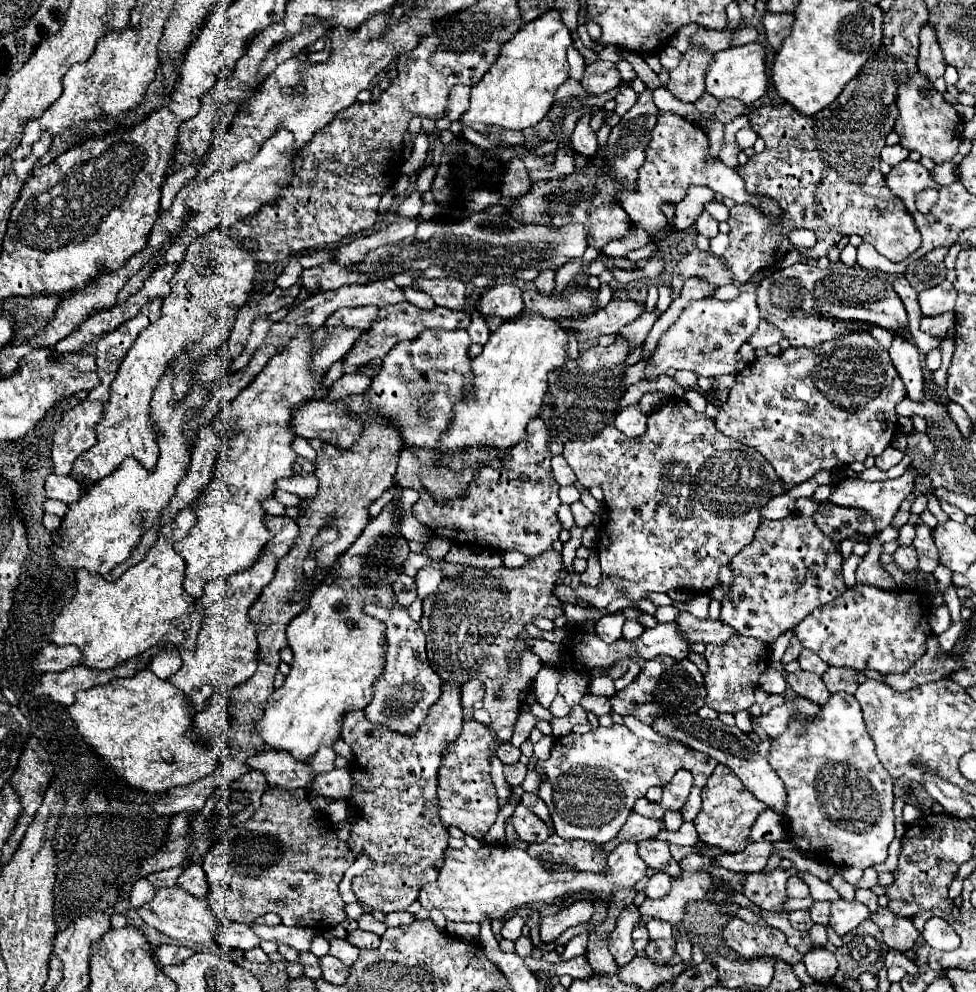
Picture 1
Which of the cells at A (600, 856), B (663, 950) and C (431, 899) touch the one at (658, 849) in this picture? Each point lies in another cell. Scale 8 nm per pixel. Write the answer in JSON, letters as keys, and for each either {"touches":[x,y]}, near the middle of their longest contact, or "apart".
{"A":"apart","B":"apart","C":{"touches":[641,855]}}

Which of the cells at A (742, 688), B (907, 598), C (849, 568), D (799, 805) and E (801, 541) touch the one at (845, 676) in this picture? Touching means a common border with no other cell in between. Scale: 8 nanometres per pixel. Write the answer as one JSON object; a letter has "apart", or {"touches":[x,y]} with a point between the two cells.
{"A":"apart","B":{"touches":[846,667]},"C":"apart","D":{"touches":[843,692]},"E":"apart"}

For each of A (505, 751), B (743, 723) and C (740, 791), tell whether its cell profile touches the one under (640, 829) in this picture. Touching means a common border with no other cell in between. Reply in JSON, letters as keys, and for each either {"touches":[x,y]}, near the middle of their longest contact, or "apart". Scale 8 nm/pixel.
{"A":"apart","B":"apart","C":"apart"}

